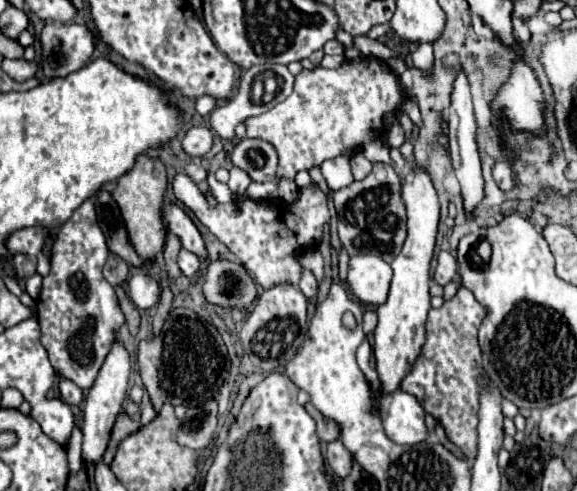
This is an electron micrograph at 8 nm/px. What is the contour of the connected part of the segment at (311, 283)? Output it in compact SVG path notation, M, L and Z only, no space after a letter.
M309 270L303 272L303 278L299 282L299 290L305 294L305 298L309 298L309 300L315 298L315 294L317 294L317 280L315 280L315 276Z

